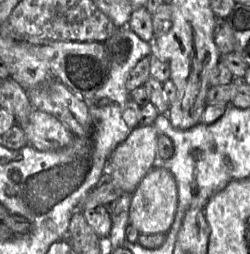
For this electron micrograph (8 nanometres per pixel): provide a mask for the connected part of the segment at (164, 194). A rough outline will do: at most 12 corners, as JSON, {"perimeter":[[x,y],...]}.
{"perimeter":[[155,167],[130,196],[128,223],[166,234],[178,207],[173,174]]}

